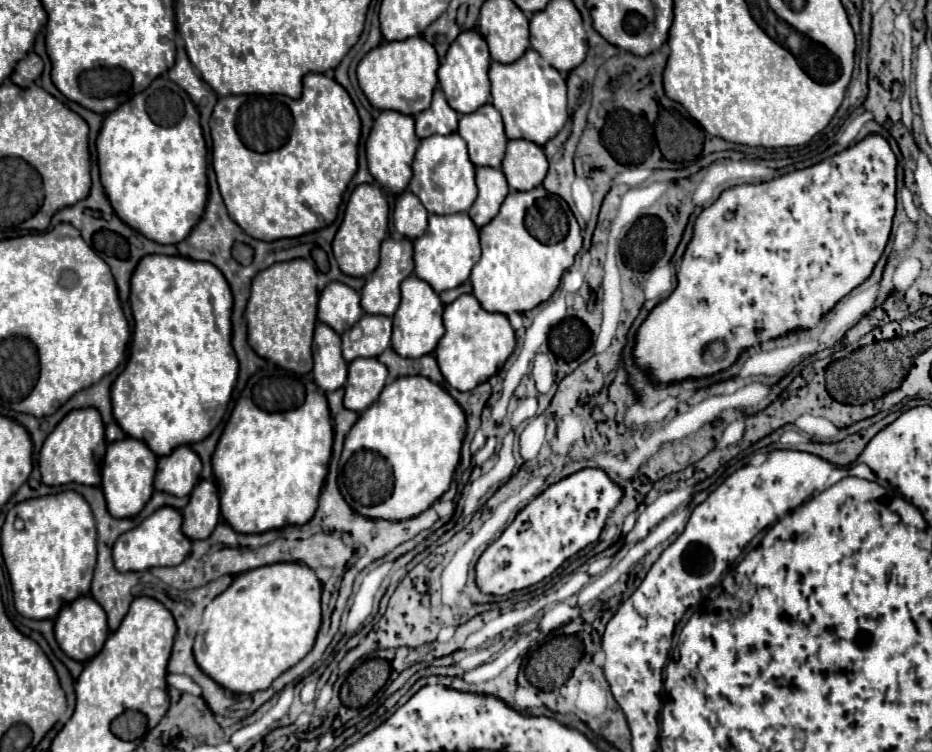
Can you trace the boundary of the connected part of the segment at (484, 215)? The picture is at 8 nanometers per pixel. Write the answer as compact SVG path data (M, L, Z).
M476 168L476 186L478 198L470 206L468 216L472 218L476 228L482 228L498 214L498 208L510 190L508 182L504 182L504 172L498 168Z

